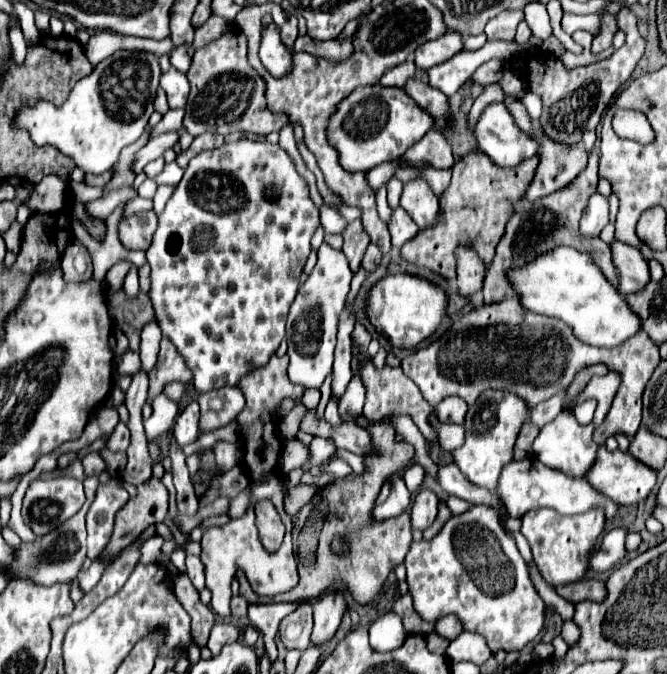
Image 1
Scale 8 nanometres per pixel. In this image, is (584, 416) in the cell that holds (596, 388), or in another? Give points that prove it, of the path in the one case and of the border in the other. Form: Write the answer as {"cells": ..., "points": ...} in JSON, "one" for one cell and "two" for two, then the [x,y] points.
{"cells":"two","points":[[572,407],[578,406],[582,401],[595,399],[597,401],[597,409],[595,410],[592,423]]}

